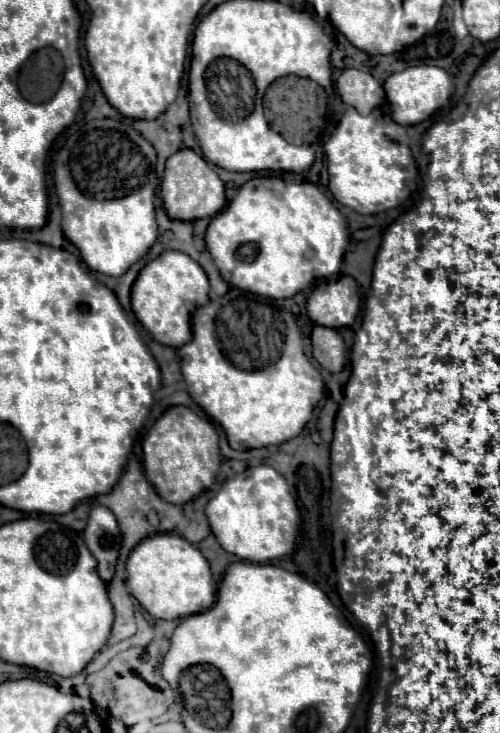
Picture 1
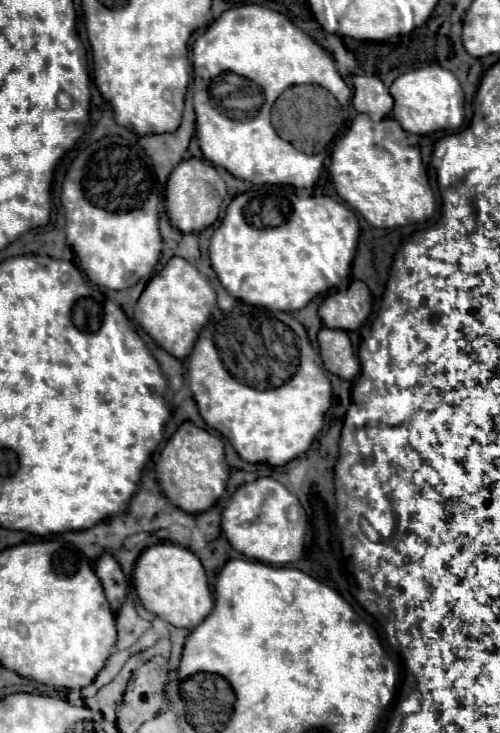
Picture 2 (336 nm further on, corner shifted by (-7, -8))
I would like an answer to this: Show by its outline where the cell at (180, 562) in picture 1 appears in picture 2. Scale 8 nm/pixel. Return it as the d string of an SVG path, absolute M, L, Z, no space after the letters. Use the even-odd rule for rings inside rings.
M157 543L147 547L135 563L133 583L143 607L175 627L193 629L213 609L213 595L201 561L195 553L177 543Z

